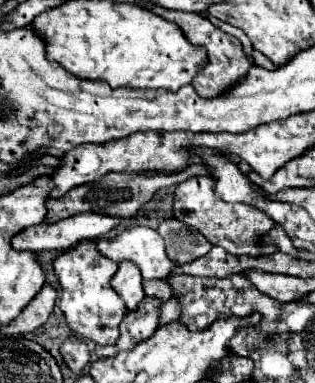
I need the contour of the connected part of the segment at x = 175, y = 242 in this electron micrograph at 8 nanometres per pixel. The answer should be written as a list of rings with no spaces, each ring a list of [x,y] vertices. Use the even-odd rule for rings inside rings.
[[[169,218],[169,236],[165,236],[165,246],[167,256],[177,264],[197,260],[211,250],[211,242],[203,238],[197,228],[191,228],[177,218]]]

